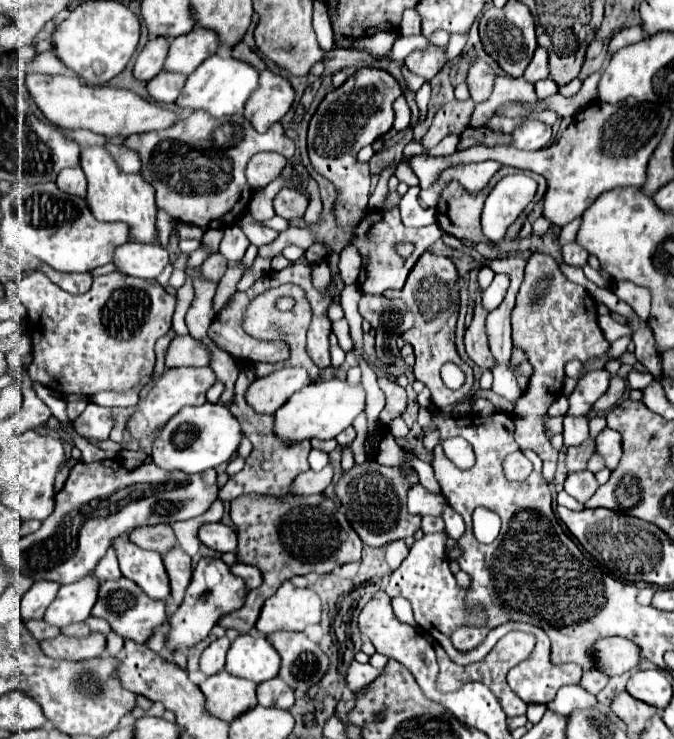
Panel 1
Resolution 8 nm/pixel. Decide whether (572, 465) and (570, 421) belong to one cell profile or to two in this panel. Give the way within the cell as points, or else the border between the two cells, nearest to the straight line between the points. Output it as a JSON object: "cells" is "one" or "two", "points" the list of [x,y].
{"cells":"two","points":[[569,448],[571,446],[581,445],[589,436]]}

